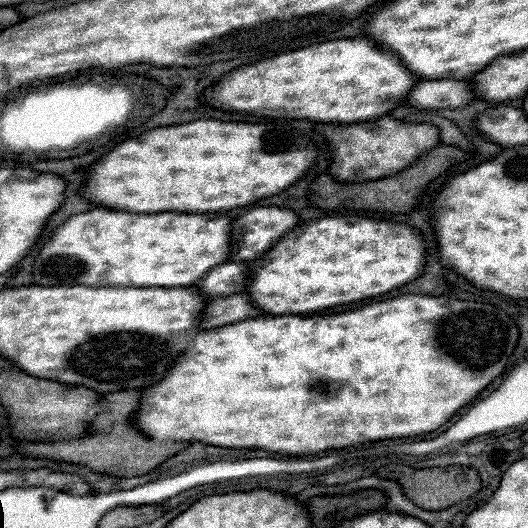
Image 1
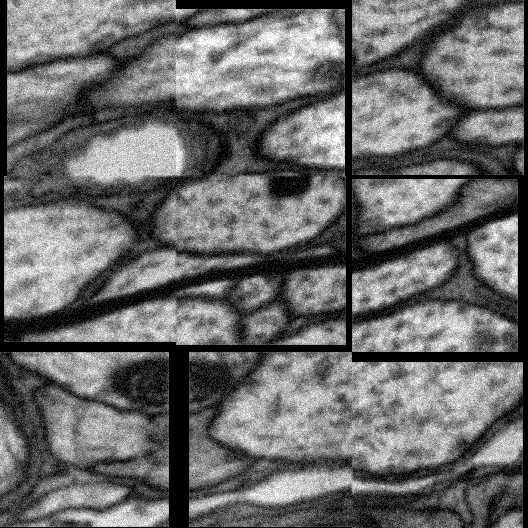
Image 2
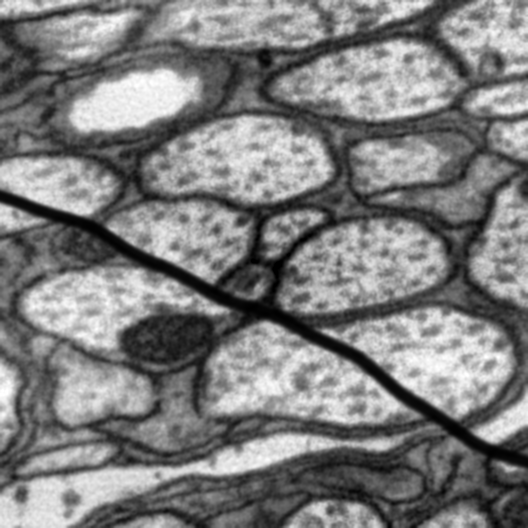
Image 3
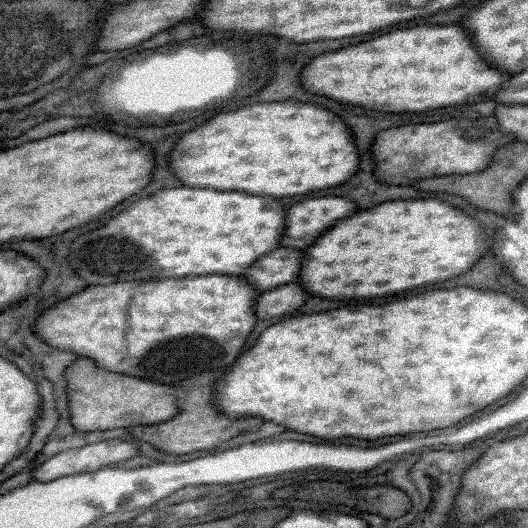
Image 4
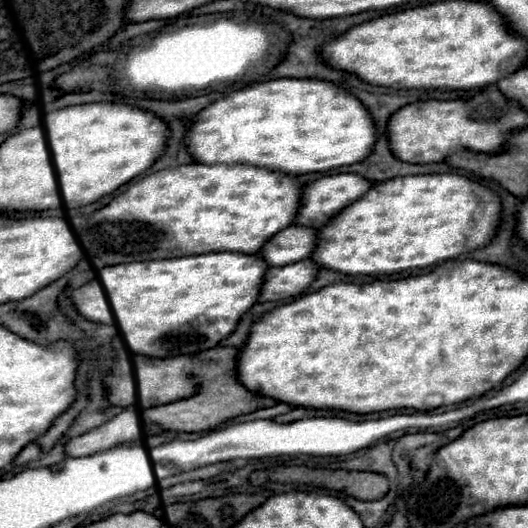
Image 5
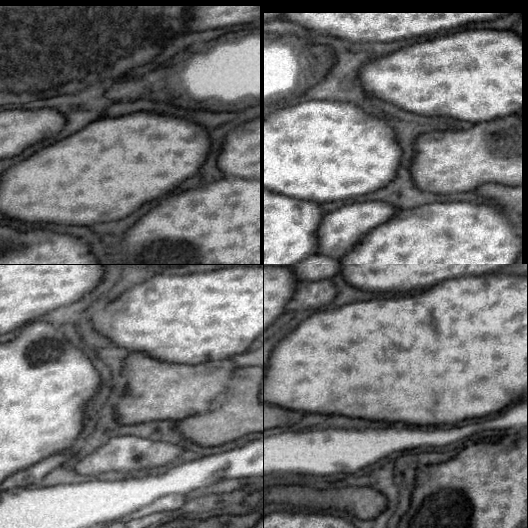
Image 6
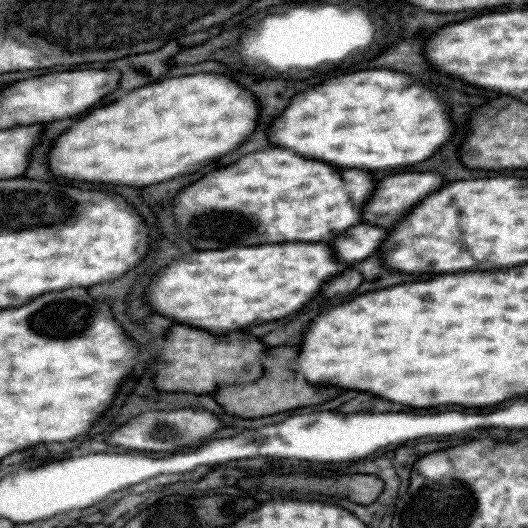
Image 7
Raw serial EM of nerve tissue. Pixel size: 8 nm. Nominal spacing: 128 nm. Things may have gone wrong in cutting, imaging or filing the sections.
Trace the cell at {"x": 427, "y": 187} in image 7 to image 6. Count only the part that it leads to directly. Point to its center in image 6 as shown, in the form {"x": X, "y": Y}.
{"x": 340, "y": 230}

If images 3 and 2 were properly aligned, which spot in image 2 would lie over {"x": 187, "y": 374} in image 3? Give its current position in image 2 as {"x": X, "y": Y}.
{"x": 230, "y": 411}

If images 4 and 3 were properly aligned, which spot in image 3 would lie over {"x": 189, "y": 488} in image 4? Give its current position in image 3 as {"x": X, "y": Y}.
{"x": 192, "y": 483}

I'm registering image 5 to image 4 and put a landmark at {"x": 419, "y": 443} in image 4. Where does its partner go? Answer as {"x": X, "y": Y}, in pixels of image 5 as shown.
{"x": 411, "y": 424}

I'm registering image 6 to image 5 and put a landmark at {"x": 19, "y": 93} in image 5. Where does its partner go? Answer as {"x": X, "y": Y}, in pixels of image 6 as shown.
{"x": 3, "y": 120}

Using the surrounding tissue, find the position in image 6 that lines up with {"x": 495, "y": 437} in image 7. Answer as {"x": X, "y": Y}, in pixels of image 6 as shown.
{"x": 486, "y": 445}

